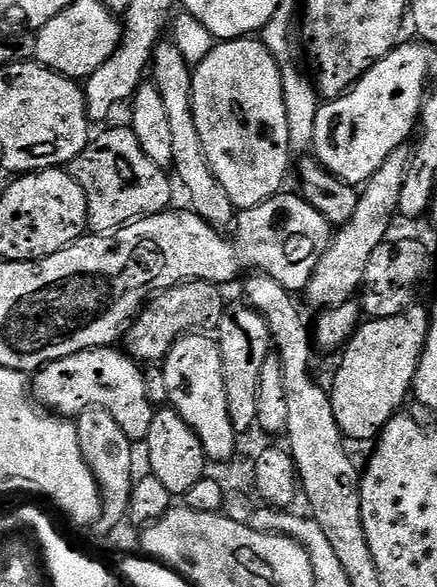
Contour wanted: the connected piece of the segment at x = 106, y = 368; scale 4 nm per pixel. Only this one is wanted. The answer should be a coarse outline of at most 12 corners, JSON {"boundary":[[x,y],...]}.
{"boundary":[[115,345],[54,360],[30,389],[69,420],[110,412],[129,440],[156,410],[141,363]]}

